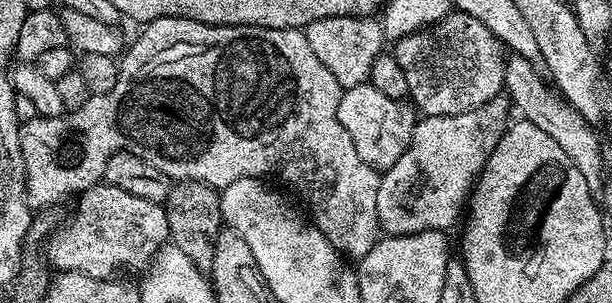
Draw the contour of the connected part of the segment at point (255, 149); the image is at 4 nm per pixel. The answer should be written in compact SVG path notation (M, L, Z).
M158 18L146 23L142 30L143 35L132 46L130 43L126 47L119 62L119 79L109 92L92 94L89 100L85 100L85 104L81 104L81 108L64 112L58 118L37 117L20 125L21 156L25 160L25 176L27 177L27 204L32 211L60 205L64 201L62 198L67 198L70 194L78 196L90 186L100 185L107 173L109 156L122 150L128 150L141 156L149 164L153 164L153 168L157 168L166 178L176 183L186 180L199 181L201 184L214 187L219 192L229 184L233 184L233 180L242 178L263 180L268 177L266 174L276 174L281 181L288 182L307 201L307 206L311 209L310 221L340 254L348 259L358 260L375 247L381 234L377 220L377 188L381 177L380 171L365 164L365 160L357 156L357 148L353 148L353 140L349 132L345 132L337 116L337 108L344 87L339 86L333 72L329 72L329 68L325 68L325 64L317 60L313 48L309 48L309 40L302 29L274 30L264 26L210 26L188 18Z

